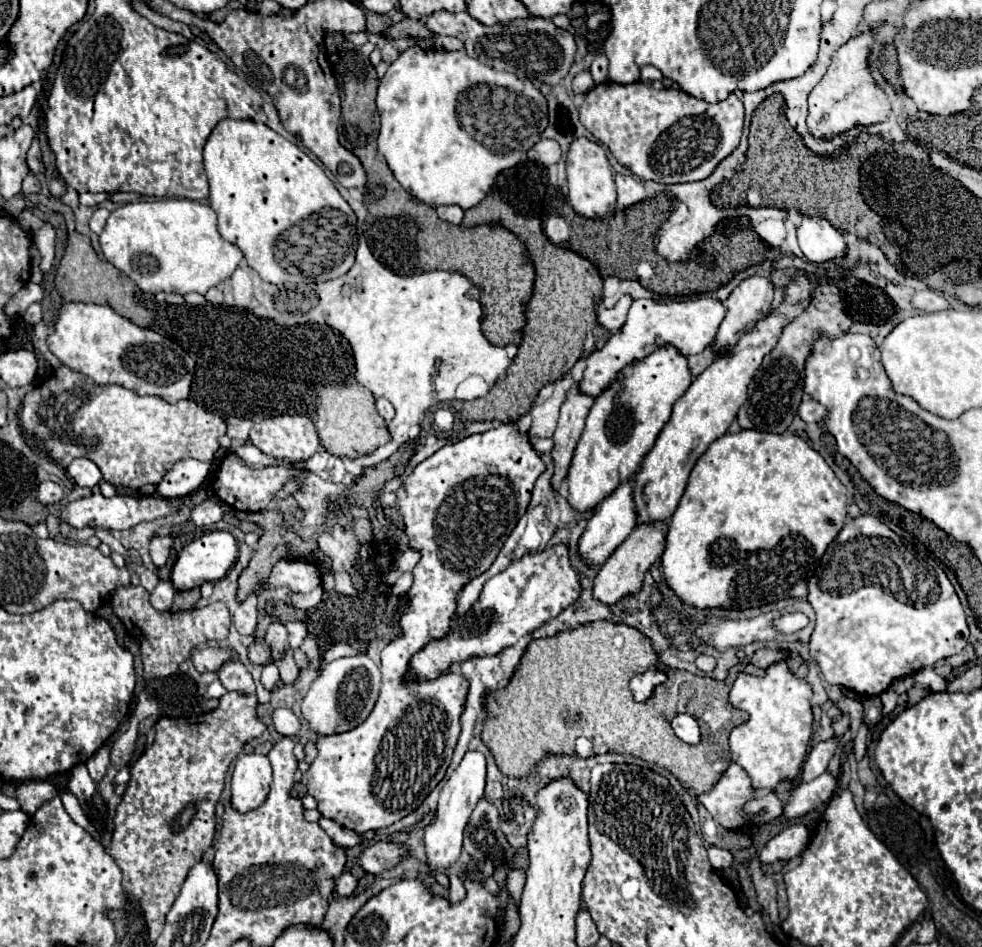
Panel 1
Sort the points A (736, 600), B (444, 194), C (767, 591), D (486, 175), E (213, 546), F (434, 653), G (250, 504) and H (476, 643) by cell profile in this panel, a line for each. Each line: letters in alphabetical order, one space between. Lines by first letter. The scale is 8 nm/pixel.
A C
B D
E
F H
G

